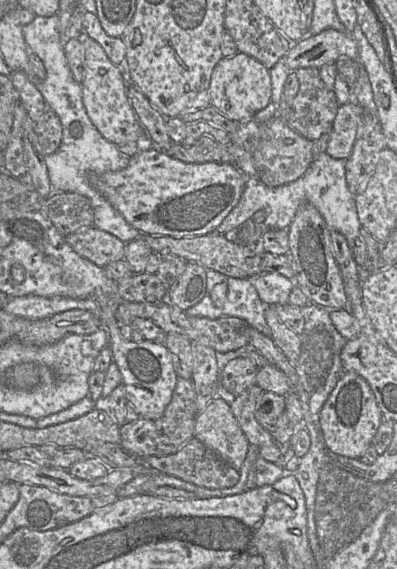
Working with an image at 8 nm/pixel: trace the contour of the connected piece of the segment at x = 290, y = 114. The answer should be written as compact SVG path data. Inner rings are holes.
M316 67L298 68L296 71L292 71L292 72L295 72L296 76L298 78L299 90L298 90L298 93L296 94L296 96L290 101L284 101L282 98L282 101L277 105L278 106L278 116L281 117L292 129L297 131L300 135L302 135L303 137L305 137L309 140L315 141L315 140L319 139L323 134L330 133L334 119L335 119L337 111L338 111L338 108L340 107L340 104L337 101L337 97L336 97L334 91L331 89L328 89L327 86L322 81L321 77L320 77L320 73L319 73L319 68L316 68Z

